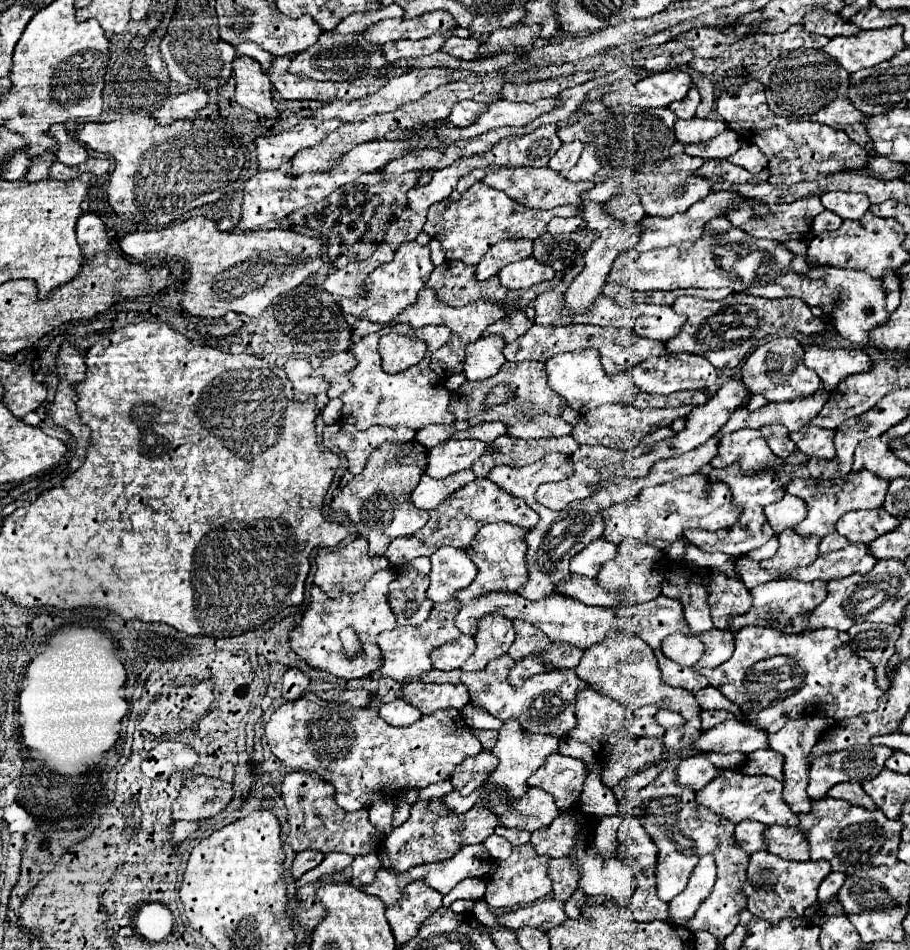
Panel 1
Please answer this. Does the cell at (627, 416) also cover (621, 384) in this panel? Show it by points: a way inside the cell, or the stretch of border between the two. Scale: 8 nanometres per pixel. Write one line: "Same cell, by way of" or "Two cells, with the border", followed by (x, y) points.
Two cells, with the border (582, 414), (609, 403), (624, 403), (637, 409), (691, 408)

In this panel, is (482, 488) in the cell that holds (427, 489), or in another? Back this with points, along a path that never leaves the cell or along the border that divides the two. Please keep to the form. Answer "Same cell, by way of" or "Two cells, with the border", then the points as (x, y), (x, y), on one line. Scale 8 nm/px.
Two cells, with the border (428, 510), (435, 509), (447, 497), (450, 497), (451, 493), (478, 478)

